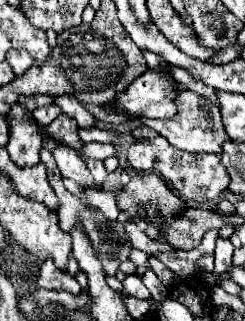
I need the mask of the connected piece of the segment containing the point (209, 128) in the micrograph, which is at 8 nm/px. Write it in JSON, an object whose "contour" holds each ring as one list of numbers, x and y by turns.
{"contour":[[183,92,177,100,177,108,179,112,173,118,165,118,165,120,141,120,145,126,153,128,155,132,159,132,159,136,167,138,175,148,187,150,187,152,215,152,221,154,223,152,223,142,229,140,223,122,221,122,221,112,217,106,213,106,207,98,201,98,197,94,191,92]]}

